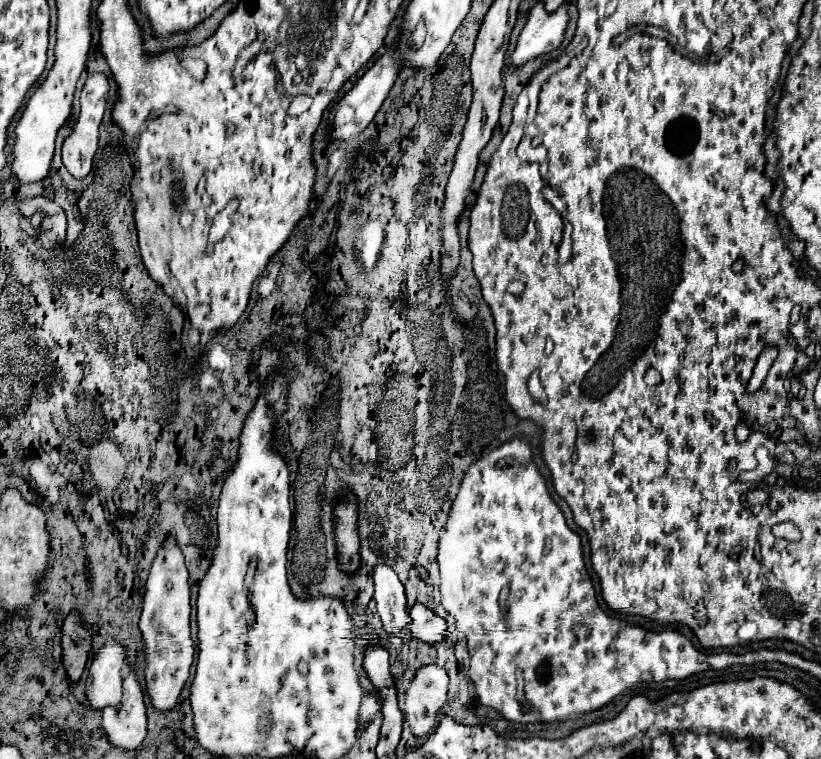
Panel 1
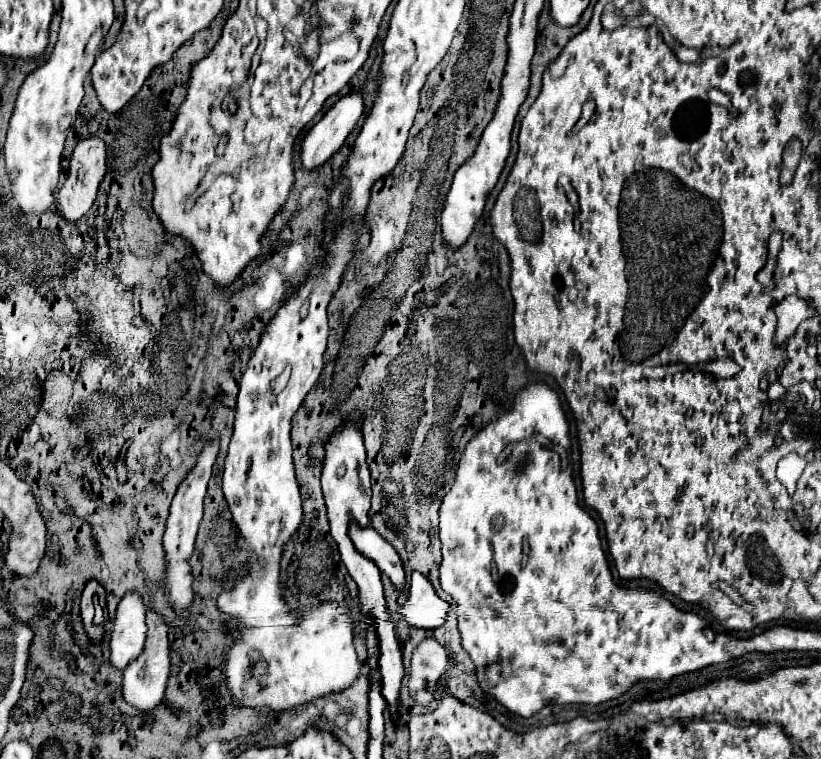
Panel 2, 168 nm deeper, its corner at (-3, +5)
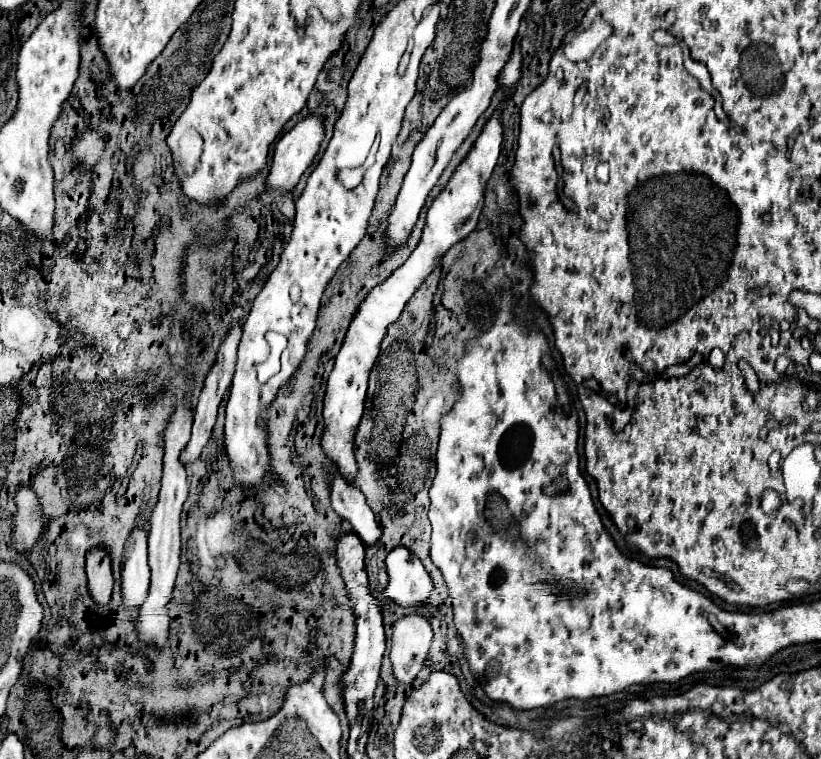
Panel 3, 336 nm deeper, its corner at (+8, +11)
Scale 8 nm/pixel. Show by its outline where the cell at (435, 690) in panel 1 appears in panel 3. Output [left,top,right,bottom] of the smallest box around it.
[390,615,432,685]

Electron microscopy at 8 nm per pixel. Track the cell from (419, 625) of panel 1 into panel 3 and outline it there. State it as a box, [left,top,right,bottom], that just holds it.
[384,545,434,607]

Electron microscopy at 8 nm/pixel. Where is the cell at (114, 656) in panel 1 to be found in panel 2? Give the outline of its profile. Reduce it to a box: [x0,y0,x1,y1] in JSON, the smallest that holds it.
[109,593,145,671]

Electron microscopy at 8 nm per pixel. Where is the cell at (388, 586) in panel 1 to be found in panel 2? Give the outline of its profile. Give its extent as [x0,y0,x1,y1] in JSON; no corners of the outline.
[349,525,405,591]

